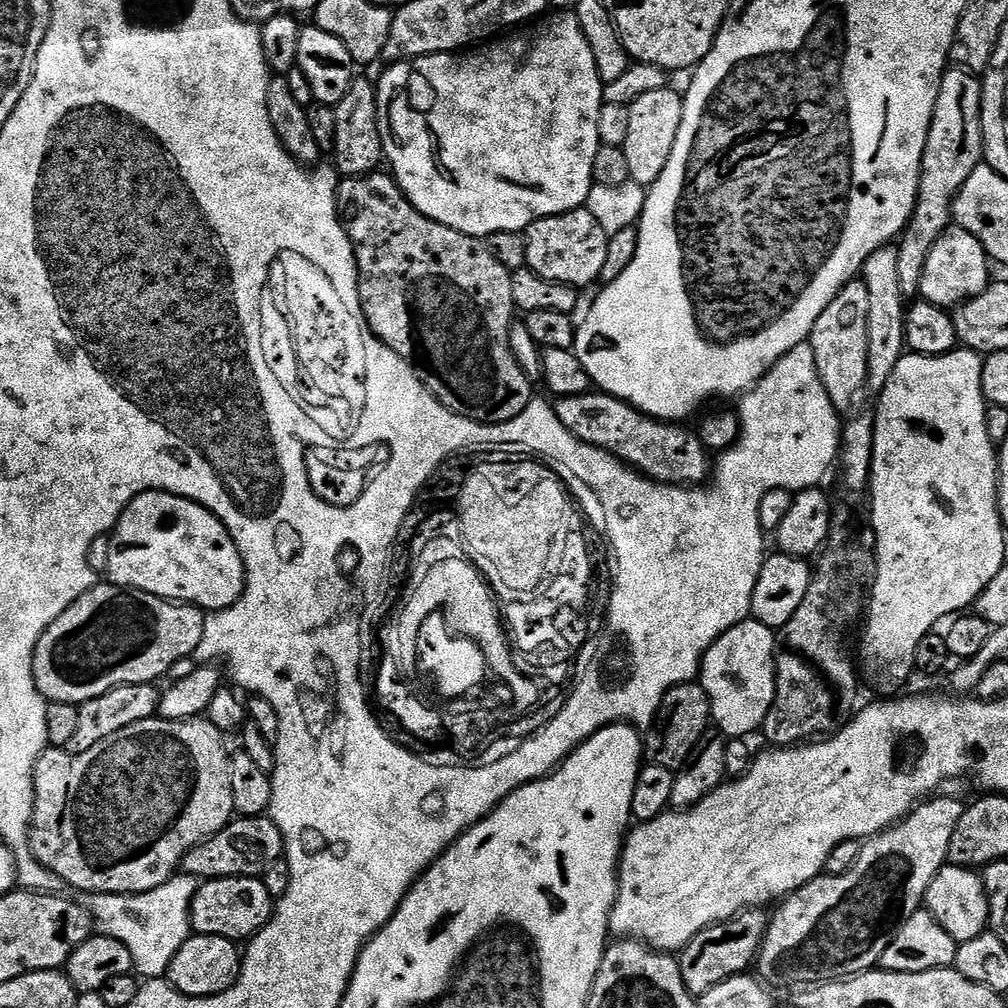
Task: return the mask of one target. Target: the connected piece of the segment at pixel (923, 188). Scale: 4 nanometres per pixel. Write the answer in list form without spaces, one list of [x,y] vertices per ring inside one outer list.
[[[952,66],[945,71],[940,83],[938,102],[926,138],[926,150],[920,155],[920,193],[908,226],[898,240],[898,283],[905,297],[912,298],[920,291],[922,270],[934,242],[948,231],[953,223],[952,205],[964,183],[981,167],[984,158],[984,139],[980,107],[982,106],[981,77],[967,68]]]

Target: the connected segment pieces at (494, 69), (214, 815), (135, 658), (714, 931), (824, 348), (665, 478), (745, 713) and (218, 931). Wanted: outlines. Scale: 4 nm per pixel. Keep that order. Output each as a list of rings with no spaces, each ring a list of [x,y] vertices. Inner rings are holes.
[[[556,10],[551,14],[503,38],[493,39],[491,43],[481,43],[471,50],[439,52],[433,56],[420,56],[417,60],[389,63],[388,69],[381,74],[376,84],[376,101],[384,158],[397,186],[403,190],[404,197],[426,218],[442,226],[450,226],[467,236],[487,238],[499,232],[524,232],[535,220],[572,212],[575,208],[587,205],[593,185],[594,154],[598,154],[601,145],[598,138],[598,114],[600,107],[605,104],[605,83],[600,79],[598,66],[594,66],[590,42],[586,42],[586,34],[582,34],[582,26],[575,11]]]
[[[153,718],[143,720],[137,724],[126,726],[122,732],[114,734],[110,738],[102,738],[98,746],[90,746],[77,756],[62,749],[47,747],[38,758],[36,767],[32,770],[34,782],[34,814],[32,826],[28,829],[28,843],[32,849],[32,857],[43,868],[48,868],[65,885],[78,888],[83,894],[126,894],[137,896],[143,892],[154,890],[162,886],[167,880],[177,875],[185,854],[194,846],[201,844],[203,840],[209,840],[214,834],[218,834],[226,825],[234,819],[234,790],[230,790],[230,748],[224,745],[225,733],[218,730],[206,718],[195,720],[161,720]]]
[[[104,582],[97,583],[96,587],[90,589],[86,594],[82,594],[82,598],[78,598],[72,603],[72,605],[70,605],[70,607],[42,634],[42,638],[38,642],[36,653],[32,659],[34,682],[38,686],[40,693],[44,695],[45,700],[54,704],[66,702],[67,704],[79,706],[90,702],[90,698],[98,698],[102,694],[106,694],[110,690],[114,690],[123,684],[150,684],[159,681],[159,676],[161,676],[161,678],[167,677],[170,666],[174,666],[174,662],[195,657],[196,651],[198,650],[198,642],[202,642],[204,618],[205,613],[194,604],[163,600],[154,594],[125,590],[116,587],[116,585],[111,582],[105,582],[105,584]]]
[[[745,910],[720,924],[702,929],[678,956],[686,990],[699,998],[706,994],[706,990],[718,986],[723,980],[747,973],[751,969],[748,967],[757,963],[760,948],[768,934],[769,921],[767,911]]]
[[[857,278],[845,286],[837,296],[822,310],[818,322],[814,322],[810,343],[814,350],[814,362],[820,375],[822,386],[826,386],[826,394],[832,405],[838,410],[848,408],[868,388],[868,335],[866,334],[866,318],[870,314],[870,294],[866,290],[863,279]]]
[[[593,390],[577,396],[561,396],[554,404],[558,422],[582,442],[598,446],[637,472],[662,484],[700,486],[710,476],[710,453],[695,431],[680,422],[665,422],[640,412],[632,405],[610,396],[607,392]]]
[[[751,618],[726,630],[704,652],[698,682],[712,703],[715,727],[725,737],[748,738],[763,725],[776,693],[776,649],[778,636],[762,622]]]
[[[227,876],[205,880],[192,899],[192,932],[198,936],[221,936],[229,942],[244,942],[267,926],[273,911],[274,897],[266,890],[263,879]]]

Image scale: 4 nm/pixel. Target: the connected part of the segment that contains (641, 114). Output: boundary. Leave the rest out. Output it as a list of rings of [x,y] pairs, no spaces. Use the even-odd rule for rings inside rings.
[[[669,86],[662,90],[654,90],[651,94],[642,94],[642,98],[638,98],[633,104],[628,105],[628,109],[630,110],[630,127],[628,127],[628,136],[626,137],[623,150],[626,154],[626,162],[630,165],[630,180],[634,181],[635,184],[650,186],[660,177],[662,170],[666,170],[666,162],[670,162],[670,154],[674,151],[674,142],[678,139],[678,126],[682,126],[682,110],[684,109],[684,97],[679,91],[676,93],[674,88]]]

